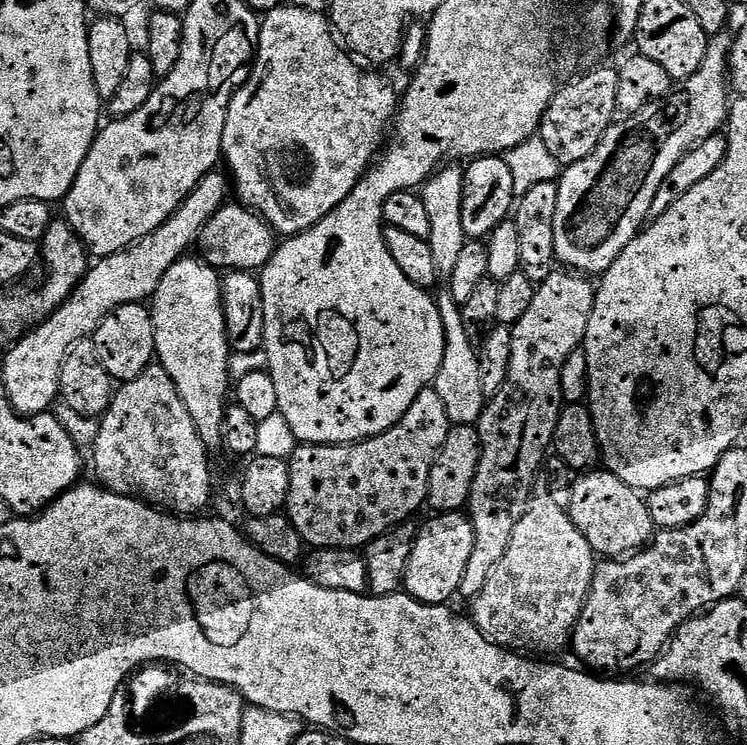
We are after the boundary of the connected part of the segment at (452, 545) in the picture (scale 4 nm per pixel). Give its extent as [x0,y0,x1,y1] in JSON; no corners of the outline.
[403,511,474,605]

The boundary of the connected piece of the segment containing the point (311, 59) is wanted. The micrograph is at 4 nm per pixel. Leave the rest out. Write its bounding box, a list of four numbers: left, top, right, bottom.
[222,6,398,237]

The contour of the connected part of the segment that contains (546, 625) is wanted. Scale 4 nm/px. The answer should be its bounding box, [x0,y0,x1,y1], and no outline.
[470,474,598,658]

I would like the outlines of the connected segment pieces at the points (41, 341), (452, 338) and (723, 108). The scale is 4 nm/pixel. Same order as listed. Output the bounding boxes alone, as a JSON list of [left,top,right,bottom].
[[2,172,230,417],[434,290,488,425],[554,46,730,278]]

